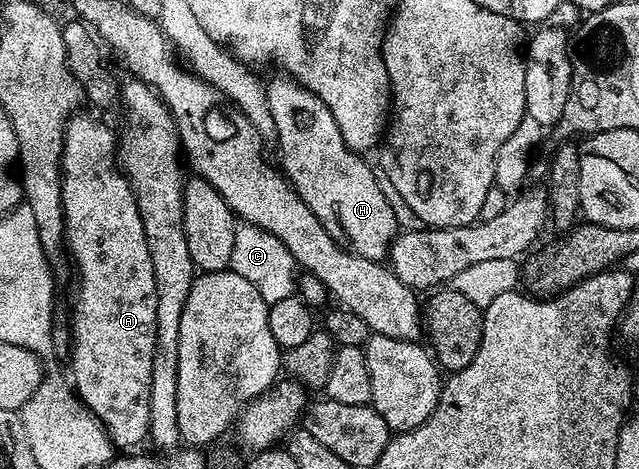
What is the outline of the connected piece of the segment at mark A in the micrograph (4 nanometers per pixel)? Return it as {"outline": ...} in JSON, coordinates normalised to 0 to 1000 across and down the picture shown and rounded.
{"outline":[[[131,237],[121,239],[100,273],[94,373],[100,510],[125,588],[110,691],[110,804],[117,836],[161,906],[177,951],[188,962],[207,962],[218,951],[213,947],[219,938],[232,932],[235,910],[235,808],[238,761],[244,755],[244,597],[222,458],[216,458],[216,433],[185,350],[183,286],[177,277],[174,284],[160,260],[136,249]]]}

